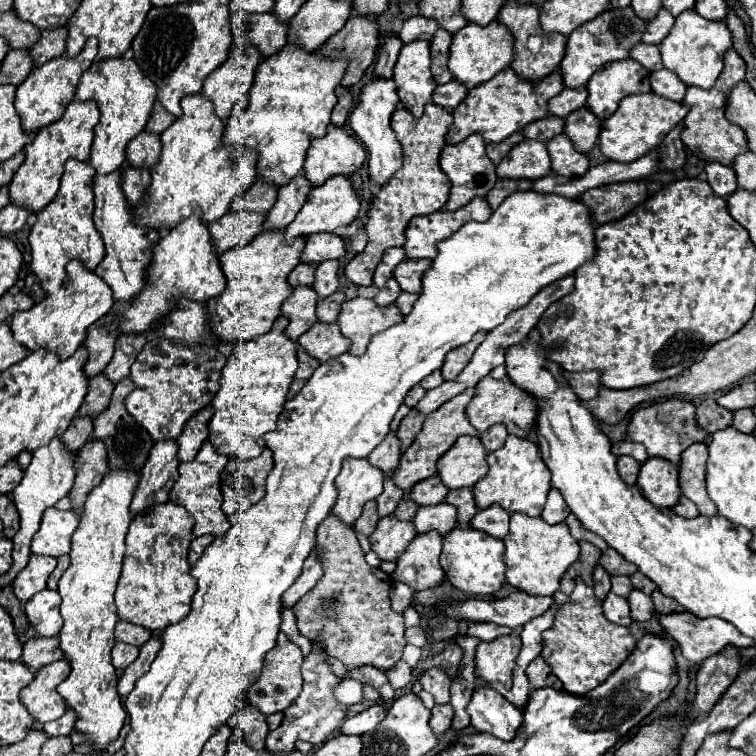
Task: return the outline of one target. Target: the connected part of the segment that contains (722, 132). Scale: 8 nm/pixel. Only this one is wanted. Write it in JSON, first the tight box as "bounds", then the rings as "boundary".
{"bounds":[682,49,748,167],"boundary":[[[730,49],[726,55],[724,55],[724,71],[720,75],[720,79],[716,81],[716,85],[712,89],[696,89],[696,87],[688,87],[686,91],[686,97],[684,97],[684,105],[690,107],[686,119],[684,119],[684,125],[686,129],[682,131],[682,141],[684,145],[694,153],[698,155],[700,159],[704,161],[716,161],[720,165],[728,165],[732,167],[734,165],[734,159],[742,153],[748,151],[748,139],[746,139],[746,133],[738,127],[738,125],[732,125],[726,115],[724,115],[724,109],[726,109],[726,101],[730,97],[730,91],[740,83],[744,81],[746,77],[746,63],[742,61],[742,57]]]}

